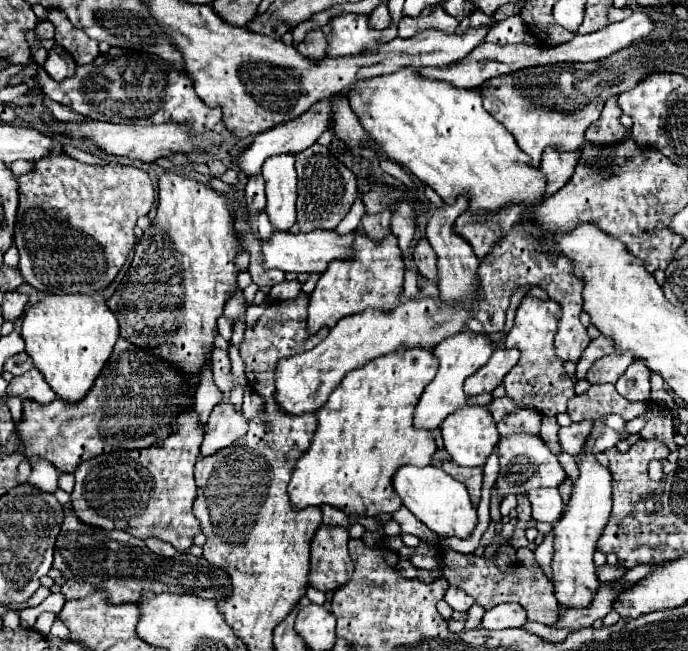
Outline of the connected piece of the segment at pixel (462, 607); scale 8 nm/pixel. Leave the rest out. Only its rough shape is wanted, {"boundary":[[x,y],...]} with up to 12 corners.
{"boundary":[[448,587],[444,601],[454,611],[468,611],[474,599],[462,589]]}

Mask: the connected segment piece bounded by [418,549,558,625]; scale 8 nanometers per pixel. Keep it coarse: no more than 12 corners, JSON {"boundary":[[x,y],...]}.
{"boundary":[[440,549],[418,579],[468,579],[478,605],[518,603],[528,621],[554,625],[558,601],[540,567],[502,571],[494,555]]}

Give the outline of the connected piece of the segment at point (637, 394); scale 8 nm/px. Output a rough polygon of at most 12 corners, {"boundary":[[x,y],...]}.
{"boundary":[[636,359],[616,381],[632,401],[650,399],[650,371]]}

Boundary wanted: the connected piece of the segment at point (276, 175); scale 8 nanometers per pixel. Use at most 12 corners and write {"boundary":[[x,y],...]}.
{"boundary":[[296,155],[262,167],[266,213],[278,231],[296,223]]}

